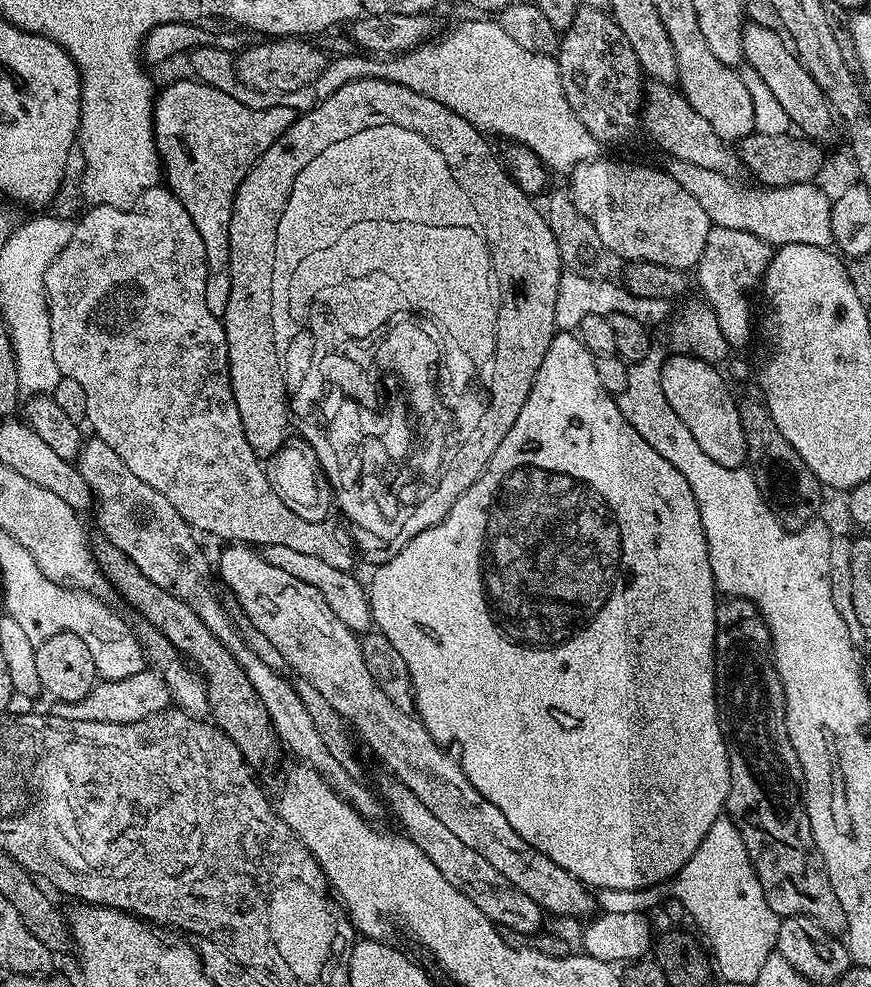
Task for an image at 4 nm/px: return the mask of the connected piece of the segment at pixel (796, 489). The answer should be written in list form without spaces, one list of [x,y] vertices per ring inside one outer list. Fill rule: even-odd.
[[[763,399],[739,401],[742,434],[746,434],[746,450],[748,451],[747,467],[756,480],[762,498],[770,506],[770,510],[779,518],[781,524],[789,530],[801,528],[817,519],[820,508],[820,479],[798,458],[794,446],[782,438],[782,434],[774,426],[774,418],[770,418],[770,410]]]

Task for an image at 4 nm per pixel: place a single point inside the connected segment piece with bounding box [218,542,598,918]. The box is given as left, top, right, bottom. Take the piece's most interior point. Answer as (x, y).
(315, 643)

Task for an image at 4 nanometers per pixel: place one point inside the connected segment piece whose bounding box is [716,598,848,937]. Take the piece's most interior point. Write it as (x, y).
(765, 800)

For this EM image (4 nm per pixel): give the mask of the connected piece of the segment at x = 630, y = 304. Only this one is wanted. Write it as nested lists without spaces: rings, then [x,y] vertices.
[[[561,271],[555,302],[555,324],[559,331],[577,331],[582,319],[589,314],[612,316],[614,313],[629,314],[643,324],[665,322],[673,315],[673,301],[666,299],[638,298],[615,279],[596,280],[583,278],[576,272]]]

